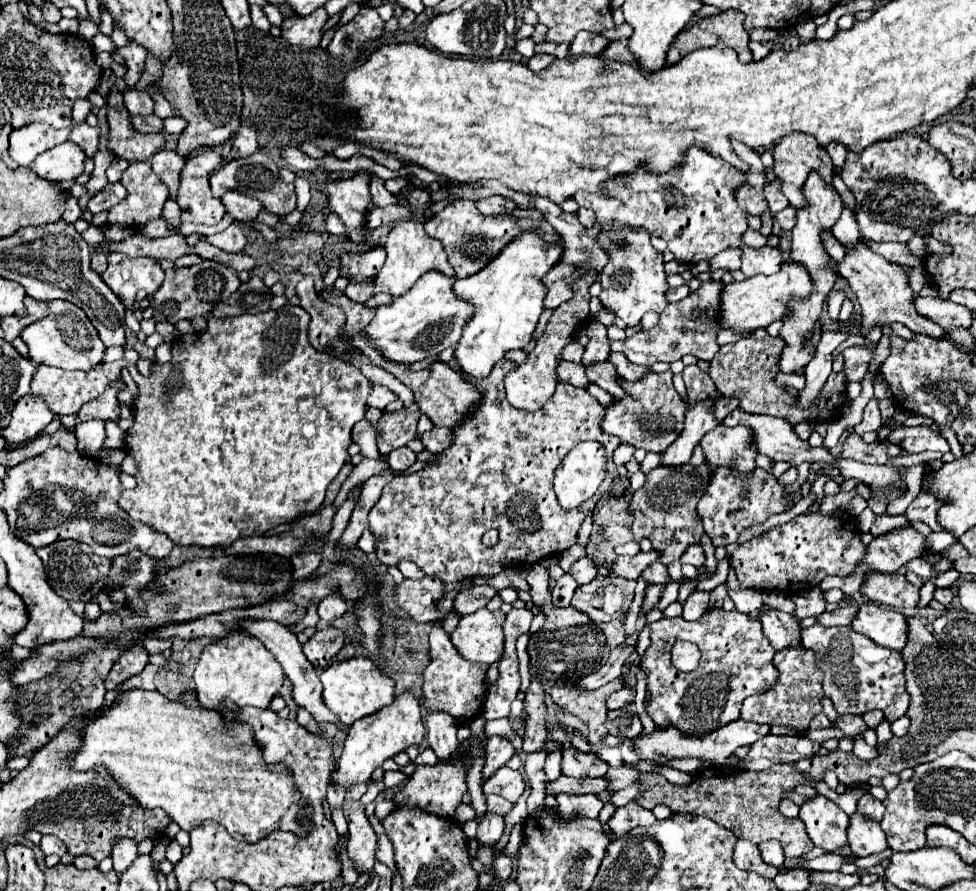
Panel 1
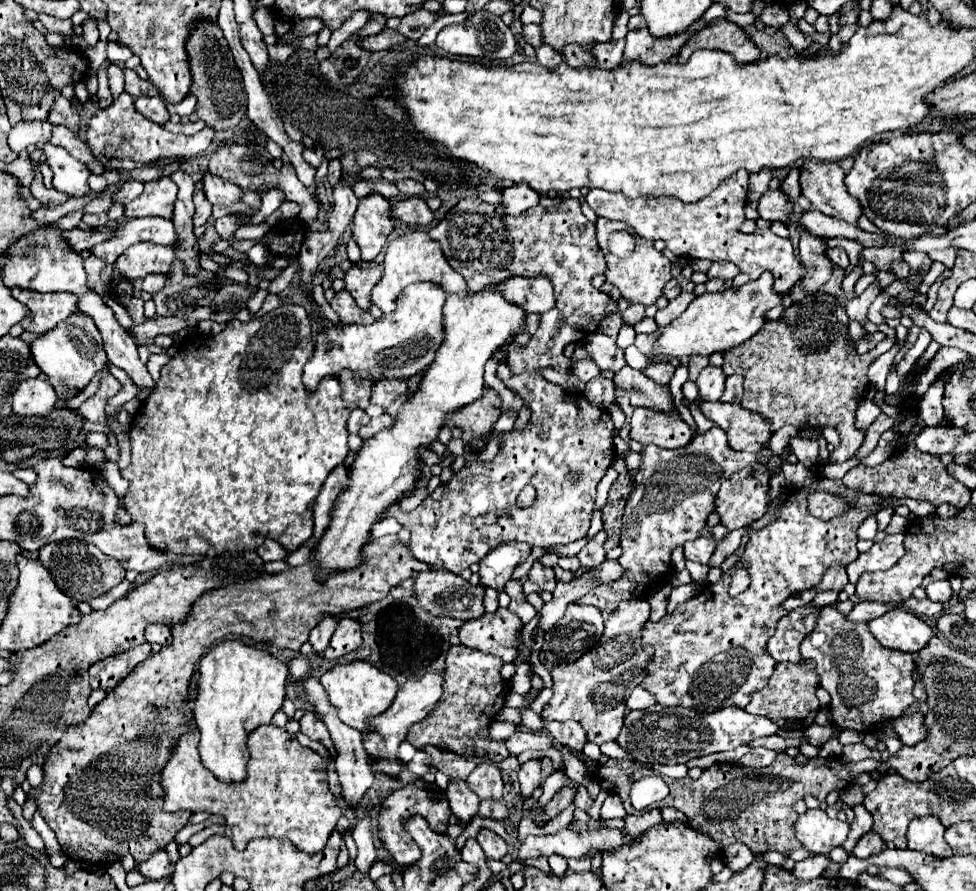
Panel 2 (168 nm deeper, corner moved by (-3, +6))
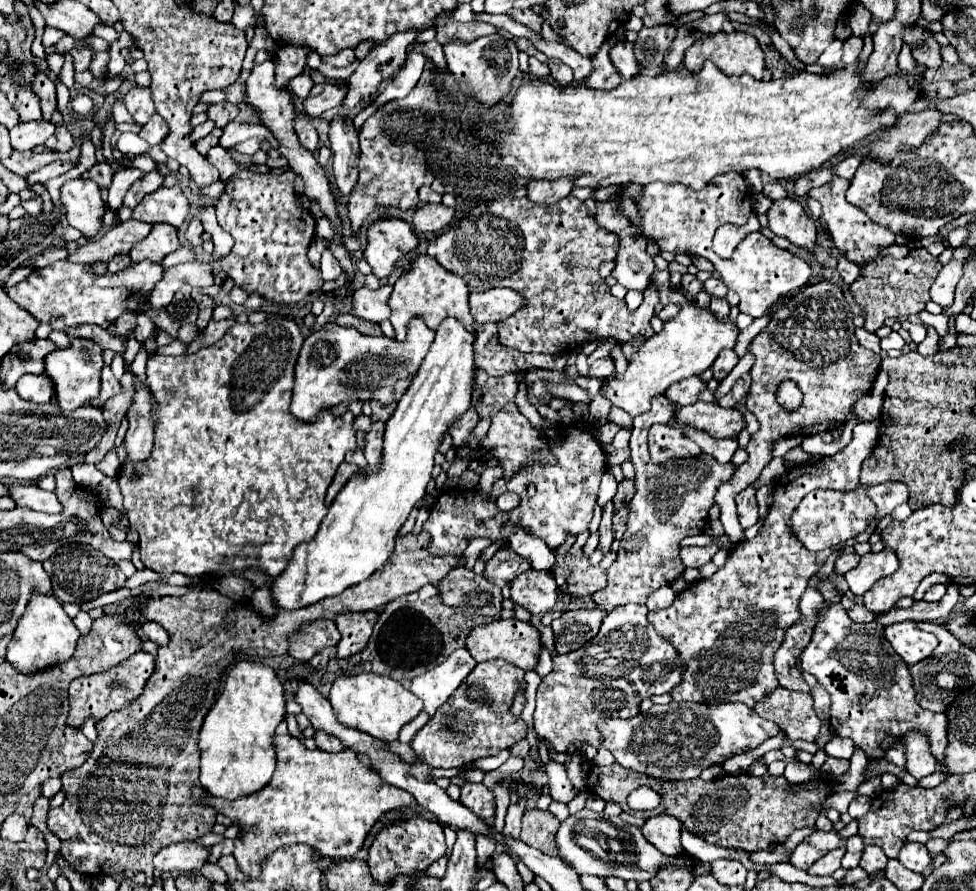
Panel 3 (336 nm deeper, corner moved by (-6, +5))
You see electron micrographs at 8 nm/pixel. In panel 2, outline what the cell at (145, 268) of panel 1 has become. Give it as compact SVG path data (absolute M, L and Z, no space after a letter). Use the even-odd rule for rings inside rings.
M139 242L127 248L121 256L117 256L115 268L127 282L133 284L135 280L145 278L147 274L169 272L169 266L173 260L175 260L175 254L171 246Z

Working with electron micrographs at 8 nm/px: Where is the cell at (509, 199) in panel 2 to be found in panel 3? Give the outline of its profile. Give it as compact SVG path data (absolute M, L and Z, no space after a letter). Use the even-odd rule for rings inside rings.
M564 177L558 181L532 181L528 183L528 199L532 201L540 201L540 203L556 203L564 197L568 197L574 189L574 179L572 177Z

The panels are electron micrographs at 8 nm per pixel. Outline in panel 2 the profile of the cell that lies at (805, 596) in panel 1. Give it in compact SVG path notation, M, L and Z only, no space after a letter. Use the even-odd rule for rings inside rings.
M833 566L829 568L829 572L825 572L823 580L815 586L817 592L827 592L827 590L833 590L833 592L841 592L847 584L847 574L845 574L845 568L841 566Z

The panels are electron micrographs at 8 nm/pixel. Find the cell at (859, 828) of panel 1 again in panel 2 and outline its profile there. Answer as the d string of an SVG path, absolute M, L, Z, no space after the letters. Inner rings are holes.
M871 830L865 836L861 836L861 840L857 842L857 846L853 848L853 856L857 856L857 858L869 858L869 856L881 852L881 850L883 850L883 840L881 840L881 836L877 836L875 830Z

